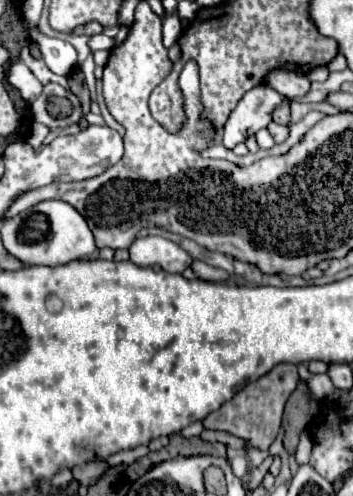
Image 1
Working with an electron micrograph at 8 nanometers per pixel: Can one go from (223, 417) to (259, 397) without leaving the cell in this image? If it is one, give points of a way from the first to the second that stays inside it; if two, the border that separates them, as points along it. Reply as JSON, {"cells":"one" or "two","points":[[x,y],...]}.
{"cells":"one","points":[[243,410]]}

